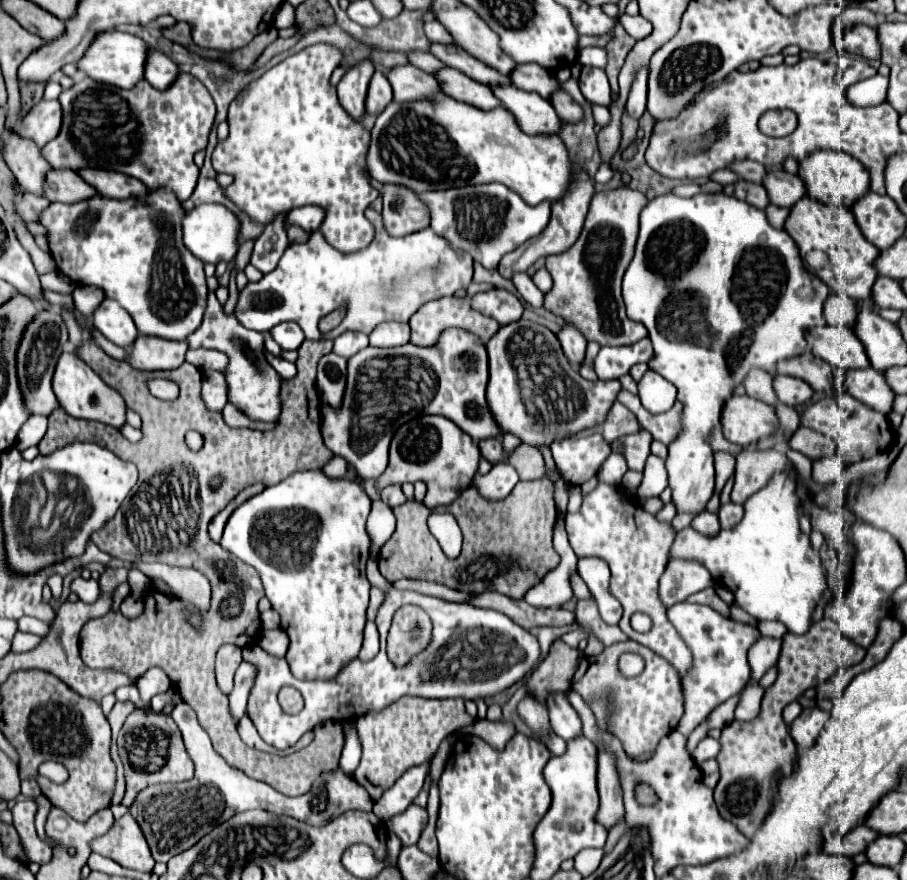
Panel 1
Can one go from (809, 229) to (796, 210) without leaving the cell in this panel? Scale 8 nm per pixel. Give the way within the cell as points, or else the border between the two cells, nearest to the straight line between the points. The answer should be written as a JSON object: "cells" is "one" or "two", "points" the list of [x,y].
{"cells":"one","points":[[801,220]]}

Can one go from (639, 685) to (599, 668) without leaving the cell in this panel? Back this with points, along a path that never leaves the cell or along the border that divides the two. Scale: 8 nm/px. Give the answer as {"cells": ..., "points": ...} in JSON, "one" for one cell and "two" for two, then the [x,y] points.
{"cells":"one","points":[[618,683]]}

